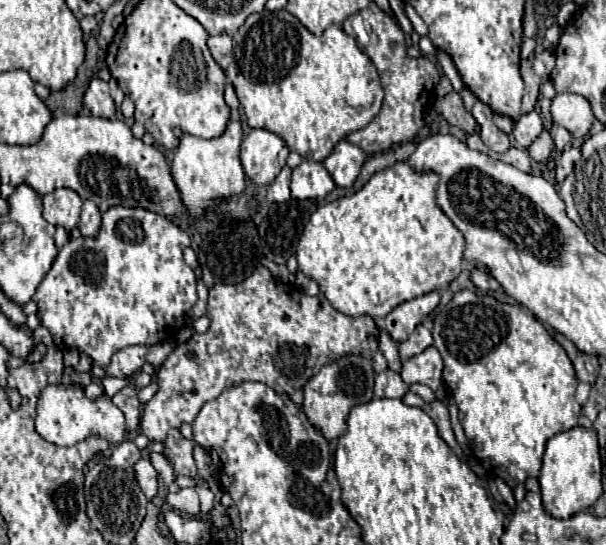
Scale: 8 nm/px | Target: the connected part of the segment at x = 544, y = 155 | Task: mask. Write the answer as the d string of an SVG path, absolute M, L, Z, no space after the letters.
M544 130L544 132L532 142L532 146L528 148L530 158L536 160L536 162L540 162L540 164L546 164L546 162L550 160L552 152L554 152L554 140L550 138L550 134L548 134L546 130Z

